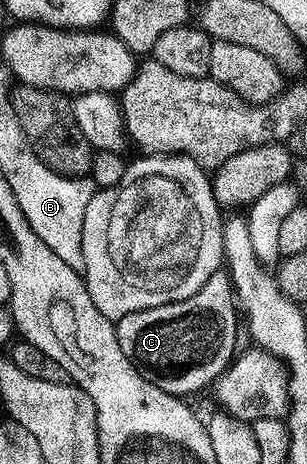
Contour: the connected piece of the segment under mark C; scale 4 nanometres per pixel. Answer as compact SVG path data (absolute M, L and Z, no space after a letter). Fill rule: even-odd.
M221 269L210 276L206 285L198 289L198 293L182 301L158 305L154 309L130 313L126 317L115 320L116 336L118 345L122 345L122 353L130 357L138 373L142 373L142 377L146 377L150 385L158 385L158 389L171 395L189 397L188 395L202 390L203 387L211 388L237 354L236 319L238 323L238 308L234 300L231 280L228 278L227 270Z

